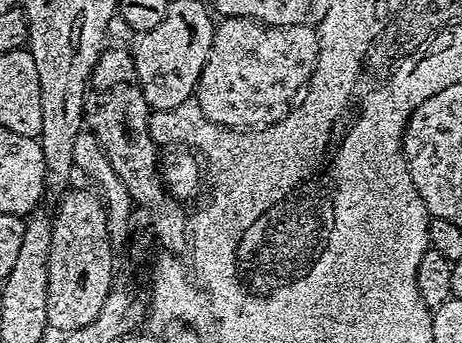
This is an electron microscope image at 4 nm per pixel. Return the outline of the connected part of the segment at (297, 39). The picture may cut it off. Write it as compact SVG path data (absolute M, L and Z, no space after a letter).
M223 18L215 26L208 61L200 73L196 98L209 123L231 129L257 129L278 123L290 112L300 92L309 84L318 60L318 32L304 25L269 27L255 19Z

